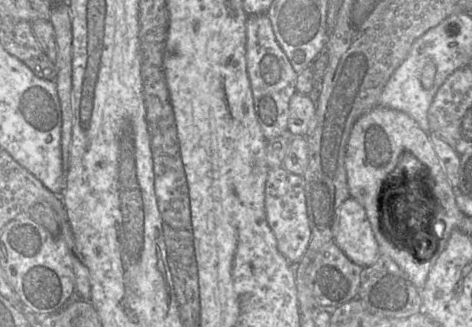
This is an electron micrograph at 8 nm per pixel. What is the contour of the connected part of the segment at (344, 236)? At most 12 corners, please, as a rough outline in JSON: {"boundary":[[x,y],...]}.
{"boundary":[[355,198],[338,209],[334,242],[362,268],[380,254]]}

